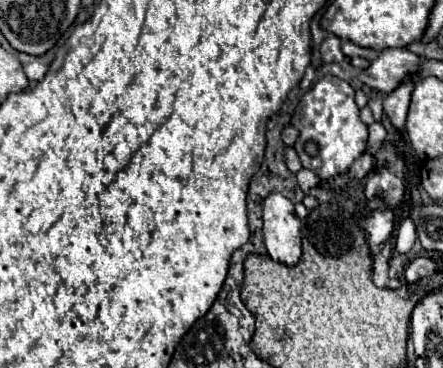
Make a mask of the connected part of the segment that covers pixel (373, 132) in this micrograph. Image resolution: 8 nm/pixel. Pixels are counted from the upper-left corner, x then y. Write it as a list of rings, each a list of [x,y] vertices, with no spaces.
[[[377,121],[371,124],[368,127],[368,130],[368,153],[372,153],[372,155],[374,155],[382,147],[387,133],[385,133],[385,127],[383,124]]]

